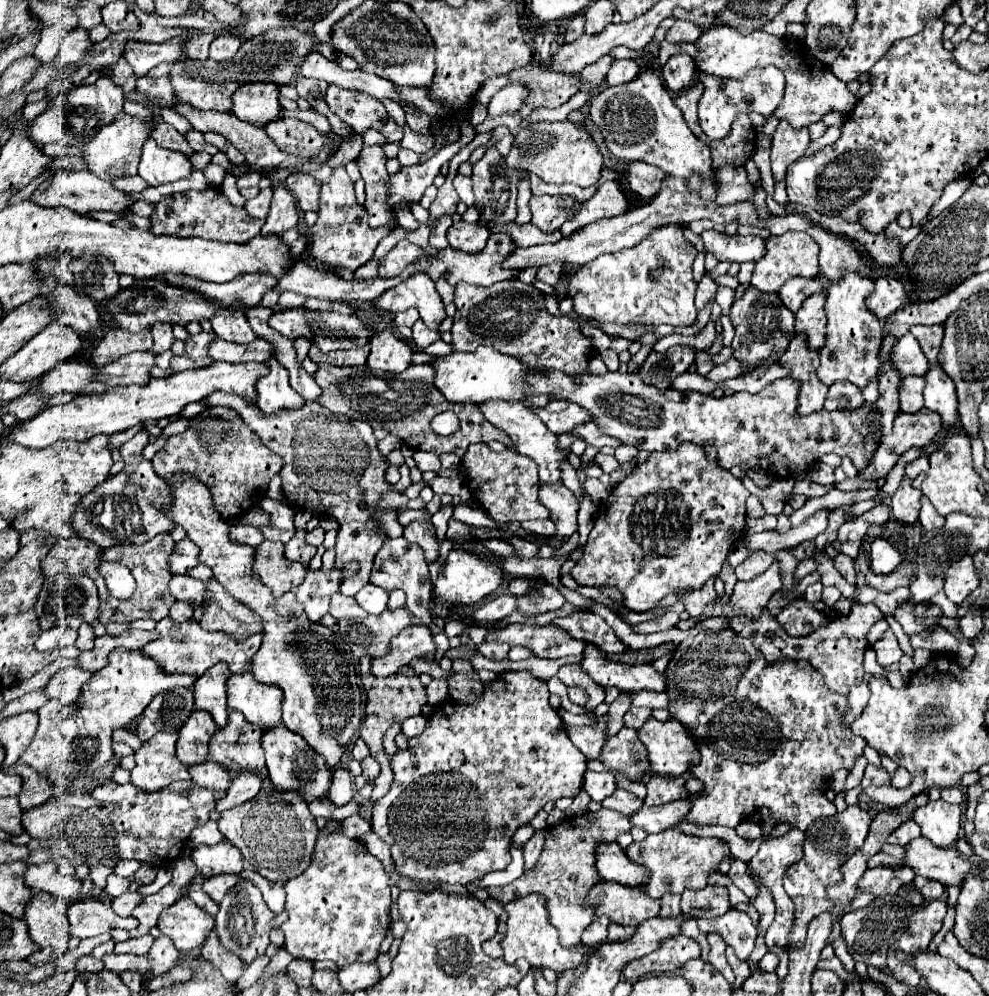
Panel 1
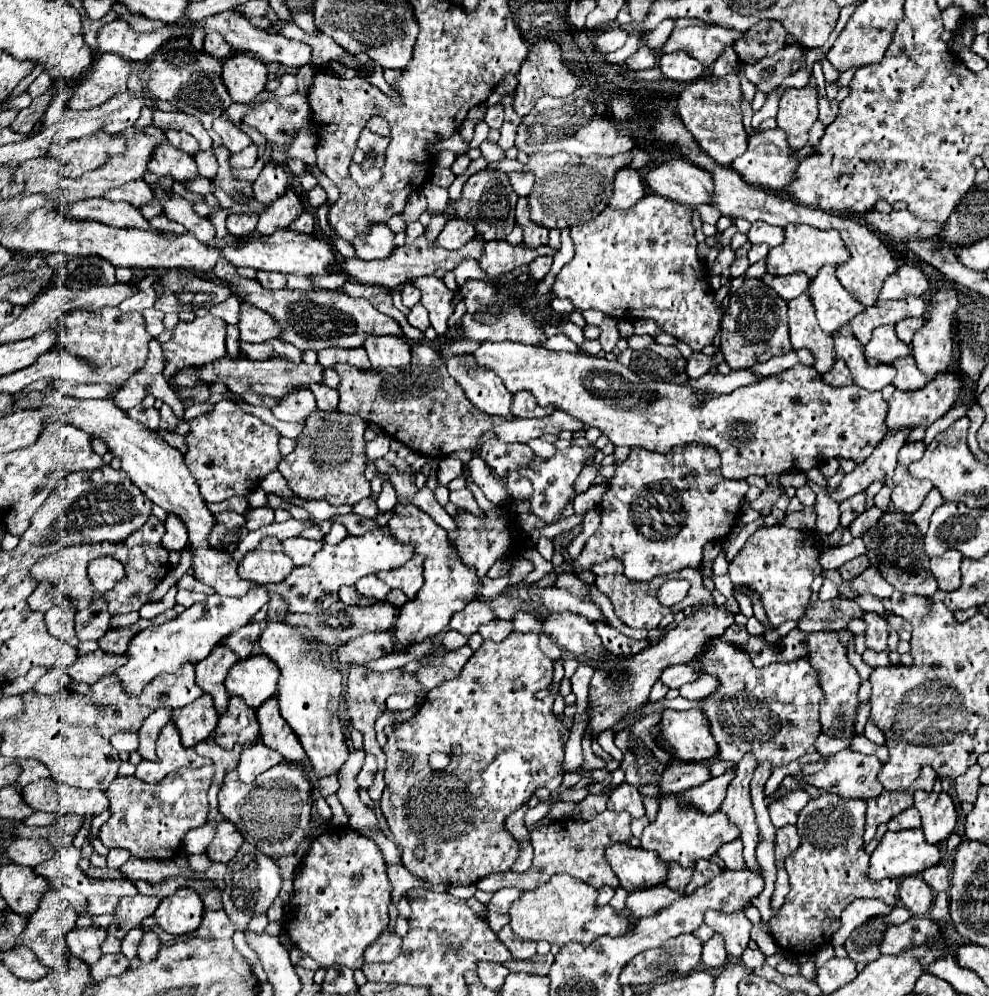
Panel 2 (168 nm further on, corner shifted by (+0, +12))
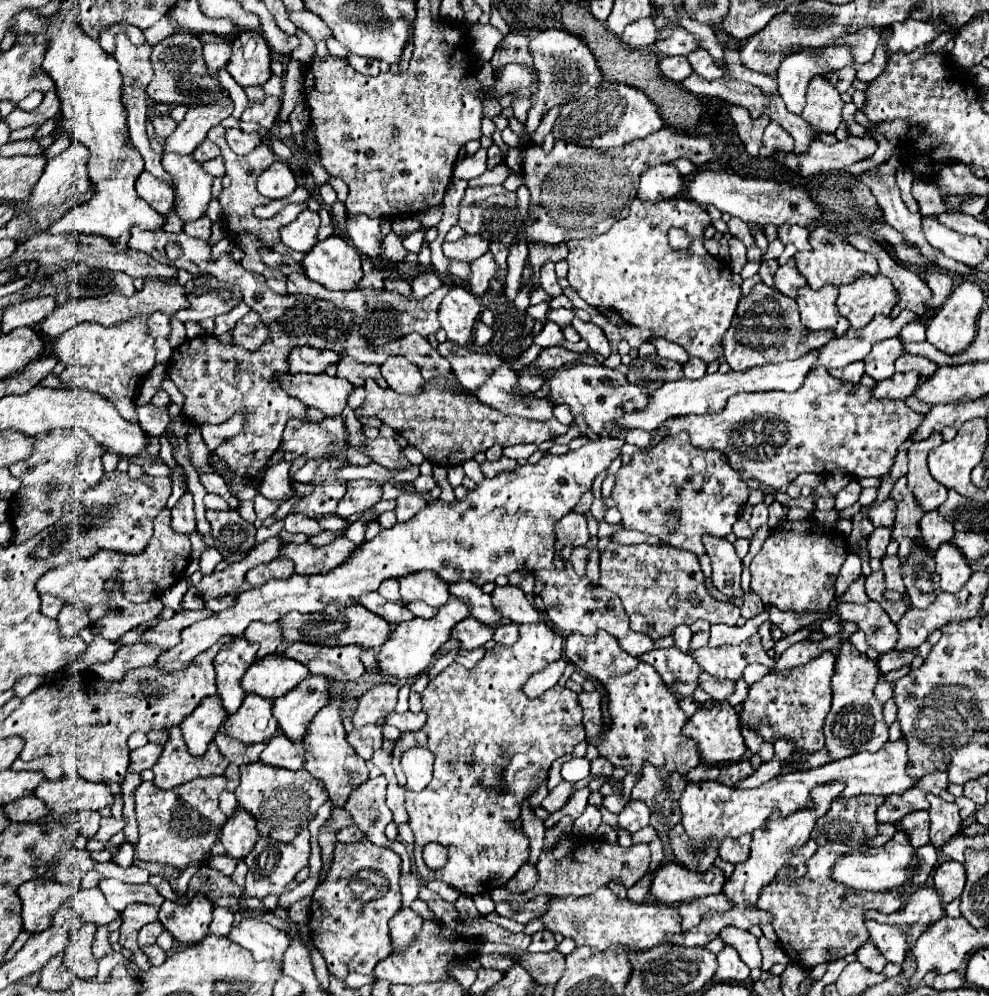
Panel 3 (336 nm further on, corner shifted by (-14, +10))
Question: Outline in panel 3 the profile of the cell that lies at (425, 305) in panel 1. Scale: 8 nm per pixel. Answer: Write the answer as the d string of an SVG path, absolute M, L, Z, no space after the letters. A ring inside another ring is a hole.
M454 285L442 299L438 309L438 321L448 333L448 339L466 347L472 341L474 325L480 317L478 299L468 289Z

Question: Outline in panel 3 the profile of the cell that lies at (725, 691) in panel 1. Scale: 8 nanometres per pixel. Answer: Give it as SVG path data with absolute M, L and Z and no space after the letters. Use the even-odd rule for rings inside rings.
M822 653L818 659L784 671L770 671L758 683L748 687L748 697L740 707L740 721L752 721L752 729L768 741L786 739L796 745L794 753L814 753L824 747L824 717L832 703L830 677L834 673L834 655Z

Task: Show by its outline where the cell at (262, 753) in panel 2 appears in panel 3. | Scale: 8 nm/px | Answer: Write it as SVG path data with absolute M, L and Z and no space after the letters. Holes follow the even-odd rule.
M276 735L266 743L266 749L260 753L260 761L266 765L276 765L286 769L302 769L304 765L296 749L296 743L292 743L284 735Z

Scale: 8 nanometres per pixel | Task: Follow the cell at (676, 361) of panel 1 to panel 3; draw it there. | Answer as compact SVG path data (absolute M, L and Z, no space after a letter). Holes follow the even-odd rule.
M648 355L648 357L632 359L626 377L636 385L642 383L642 387L654 391L660 385L664 385L664 381L676 381L684 377L684 371L682 371L682 363L678 361L670 361L660 355Z

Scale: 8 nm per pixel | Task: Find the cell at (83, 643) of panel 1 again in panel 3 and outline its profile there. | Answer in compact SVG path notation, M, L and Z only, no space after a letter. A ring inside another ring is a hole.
M106 581L104 591L108 595L108 613L100 621L96 621L90 629L94 635L100 633L108 641L114 641L132 627L158 617L158 613L162 611L162 601L156 599L142 605L130 603L124 595L120 581Z

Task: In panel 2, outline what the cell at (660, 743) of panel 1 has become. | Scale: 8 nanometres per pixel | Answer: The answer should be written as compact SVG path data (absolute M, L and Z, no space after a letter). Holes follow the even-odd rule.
M698 707L690 711L666 709L658 725L662 727L662 743L658 743L658 747L668 751L674 759L700 763L718 753L718 745L710 735L708 719Z

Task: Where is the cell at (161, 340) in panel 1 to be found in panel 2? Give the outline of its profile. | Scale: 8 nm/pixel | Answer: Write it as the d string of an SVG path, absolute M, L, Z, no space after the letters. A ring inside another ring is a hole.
M144 309L142 317L146 321L146 331L150 331L152 337L158 337L164 331L164 325L162 325L164 313L162 311L158 311L158 309Z

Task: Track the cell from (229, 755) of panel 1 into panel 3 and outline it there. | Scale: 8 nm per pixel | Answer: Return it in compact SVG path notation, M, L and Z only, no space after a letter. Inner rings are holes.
M246 695L242 707L228 715L224 723L224 733L246 743L266 743L278 731L278 721L272 715L272 701L256 695Z

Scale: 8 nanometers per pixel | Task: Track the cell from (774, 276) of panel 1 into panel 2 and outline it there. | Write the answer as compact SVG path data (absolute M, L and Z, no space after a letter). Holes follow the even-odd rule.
M790 225L786 227L786 241L768 253L768 273L770 275L792 275L806 273L810 279L818 275L818 271L826 263L846 263L850 251L844 247L838 231L820 231L810 225Z

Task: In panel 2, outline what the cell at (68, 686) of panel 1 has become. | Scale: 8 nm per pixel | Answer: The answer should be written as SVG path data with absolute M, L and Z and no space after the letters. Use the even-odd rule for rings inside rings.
M94 651L88 655L80 655L78 661L70 667L70 677L78 683L92 685L98 679L114 673L118 667L122 667L128 661L126 655L112 655L108 651Z

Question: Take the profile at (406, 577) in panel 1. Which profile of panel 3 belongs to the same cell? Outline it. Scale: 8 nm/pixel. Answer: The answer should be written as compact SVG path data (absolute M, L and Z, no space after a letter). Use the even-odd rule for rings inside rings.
M420 571L408 577L400 577L402 601L424 601L430 607L440 607L448 601L448 583L440 581L436 573Z

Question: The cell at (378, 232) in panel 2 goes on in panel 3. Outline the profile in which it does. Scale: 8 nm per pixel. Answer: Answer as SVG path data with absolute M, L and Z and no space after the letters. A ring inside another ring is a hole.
M366 215L348 217L348 237L354 243L354 247L362 253L362 257L378 261L380 251L384 247L382 221L370 219ZM366 253L372 253L372 255L366 255Z

